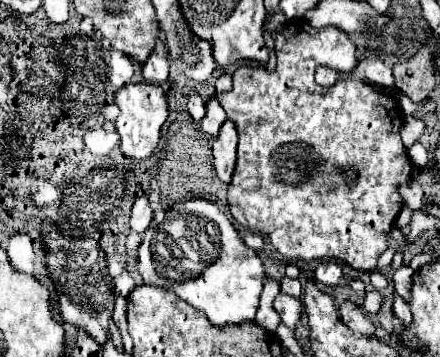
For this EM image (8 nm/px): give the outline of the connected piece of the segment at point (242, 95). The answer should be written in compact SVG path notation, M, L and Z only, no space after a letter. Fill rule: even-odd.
M332 26L324 28L324 30L308 28L308 30L298 30L292 36L286 36L286 34L278 32L278 34L274 34L274 42L276 42L276 56L278 56L276 70L268 72L268 68L264 68L264 66L258 66L258 68L240 66L234 72L234 86L232 86L232 90L216 94L218 102L226 110L228 118L236 124L236 130L238 130L238 136L240 136L240 142L238 142L238 162L236 162L236 170L234 170L232 182L228 186L228 208L230 208L232 216L238 220L240 226L244 226L244 228L248 228L252 232L258 232L258 234L262 232L262 234L270 236L274 240L276 250L282 256L290 258L290 260L312 262L312 260L330 260L330 258L336 258L336 260L342 260L342 262L350 264L354 270L364 270L364 272L366 270L376 270L380 254L388 248L384 234L388 230L392 230L394 218L398 216L400 208L404 206L404 198L400 196L398 186L404 184L404 182L410 182L410 178L412 178L412 162L408 158L406 146L404 146L402 136L400 136L404 114L402 114L402 110L400 110L393 95L386 94L382 88L376 88L372 82L356 80L356 78L342 78L334 86L328 86L328 88L322 88L320 84L316 84L314 72L316 72L318 66L328 66L328 68L332 68L336 72L344 72L344 74L352 72L358 66L356 50L354 50L356 46L350 40L350 36L344 34L342 30L332 28ZM338 166L354 166L354 170L356 170L354 182L342 182L342 174L338 174Z

